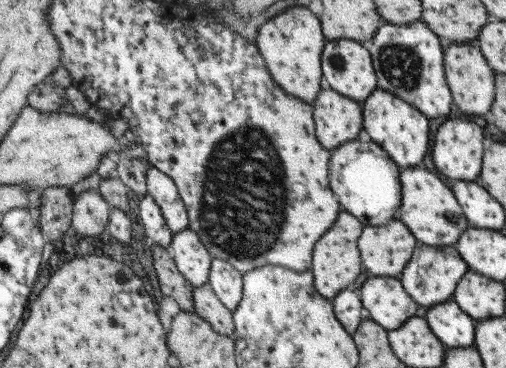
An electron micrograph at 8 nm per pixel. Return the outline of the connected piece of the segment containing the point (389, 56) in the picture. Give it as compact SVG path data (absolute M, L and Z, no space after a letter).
M417 20L407 23L407 26L384 22L372 40L365 42L365 47L371 53L377 89L409 102L428 119L449 114L453 99L445 78L443 46L439 36L435 36L435 32L431 32L423 22Z

